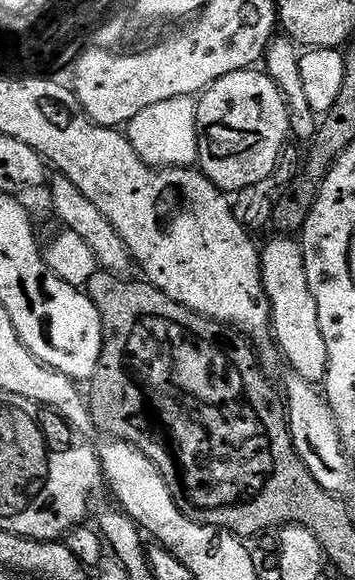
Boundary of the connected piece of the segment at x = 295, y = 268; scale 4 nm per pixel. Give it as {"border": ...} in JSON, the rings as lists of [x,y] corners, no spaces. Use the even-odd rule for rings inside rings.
{"border":[[[275,239],[267,248],[264,246],[261,251],[263,281],[273,308],[273,332],[283,346],[284,357],[291,362],[302,382],[319,385],[326,380],[327,366],[331,362],[321,333],[317,301],[307,276],[305,251],[300,244],[299,247],[291,239]]]}

